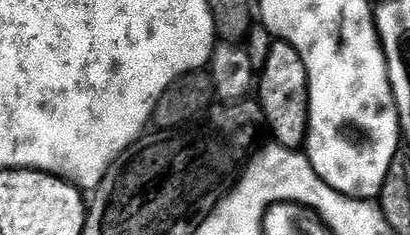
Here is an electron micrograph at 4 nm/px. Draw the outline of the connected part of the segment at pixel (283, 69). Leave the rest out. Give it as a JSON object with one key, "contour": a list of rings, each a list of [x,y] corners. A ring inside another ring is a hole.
{"contour":[[[279,40],[273,44],[266,57],[266,66],[260,69],[256,97],[266,116],[268,129],[274,132],[273,140],[285,149],[301,150],[310,132],[310,79],[306,74],[304,59],[300,59],[296,47]]]}

